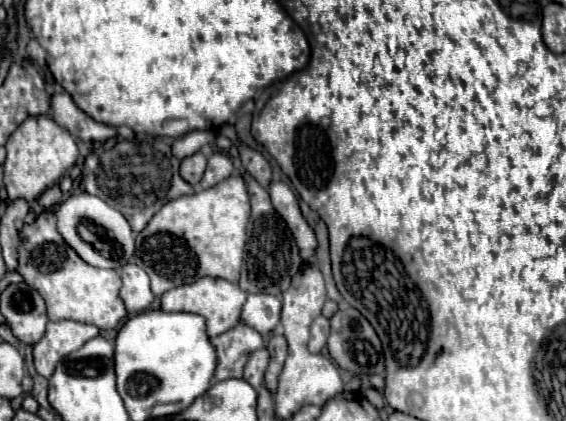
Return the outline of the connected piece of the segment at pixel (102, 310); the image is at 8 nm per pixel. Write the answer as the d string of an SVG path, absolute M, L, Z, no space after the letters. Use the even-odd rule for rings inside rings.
M43 211L33 223L25 223L19 231L19 267L17 273L25 283L41 293L47 305L51 321L79 321L91 323L99 329L115 329L127 315L119 297L121 277L113 269L97 269L87 265L59 235L55 227L55 215Z

